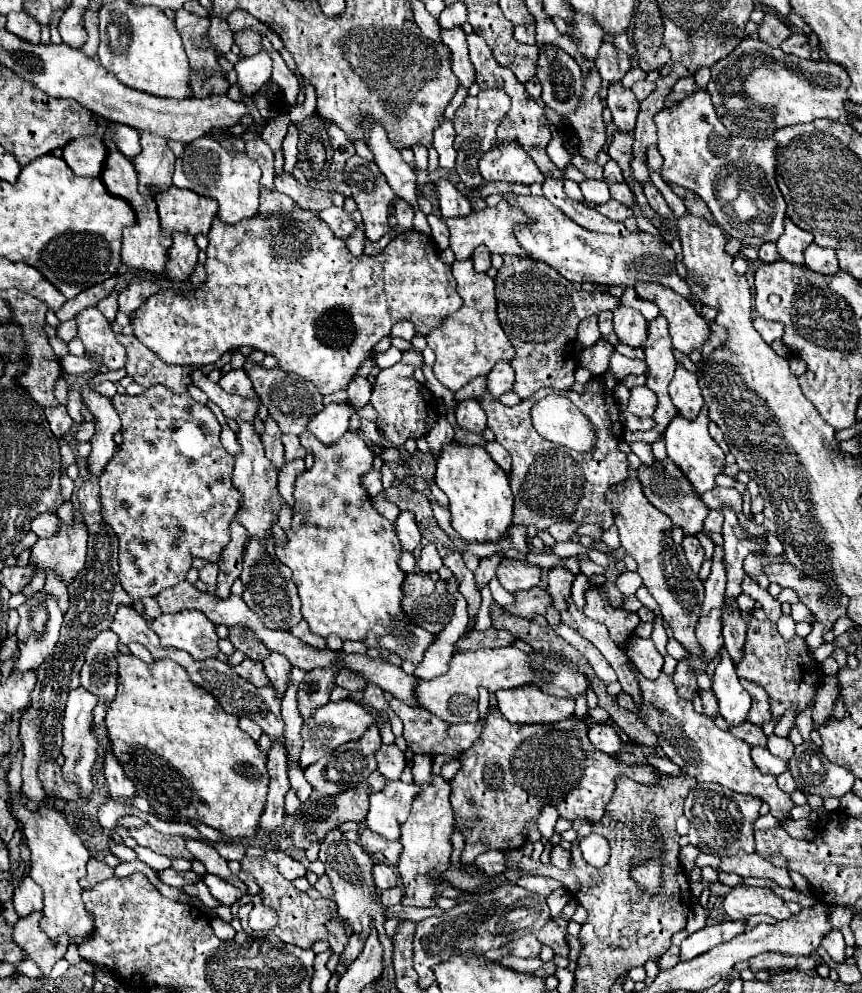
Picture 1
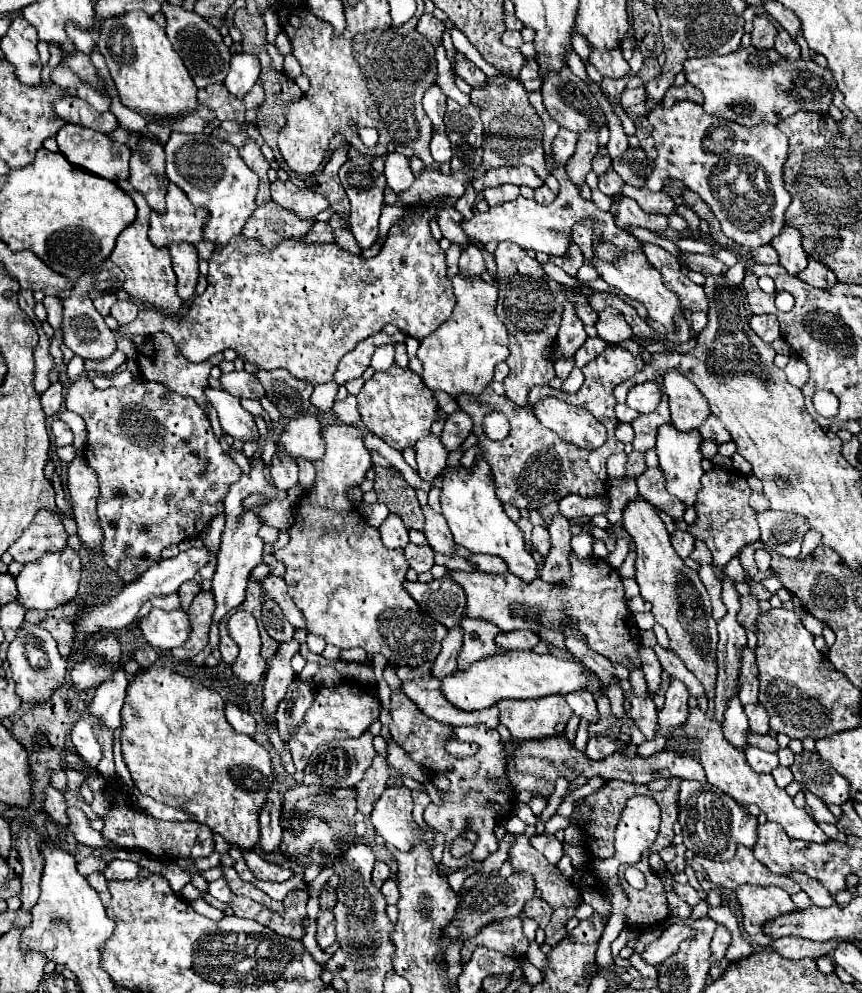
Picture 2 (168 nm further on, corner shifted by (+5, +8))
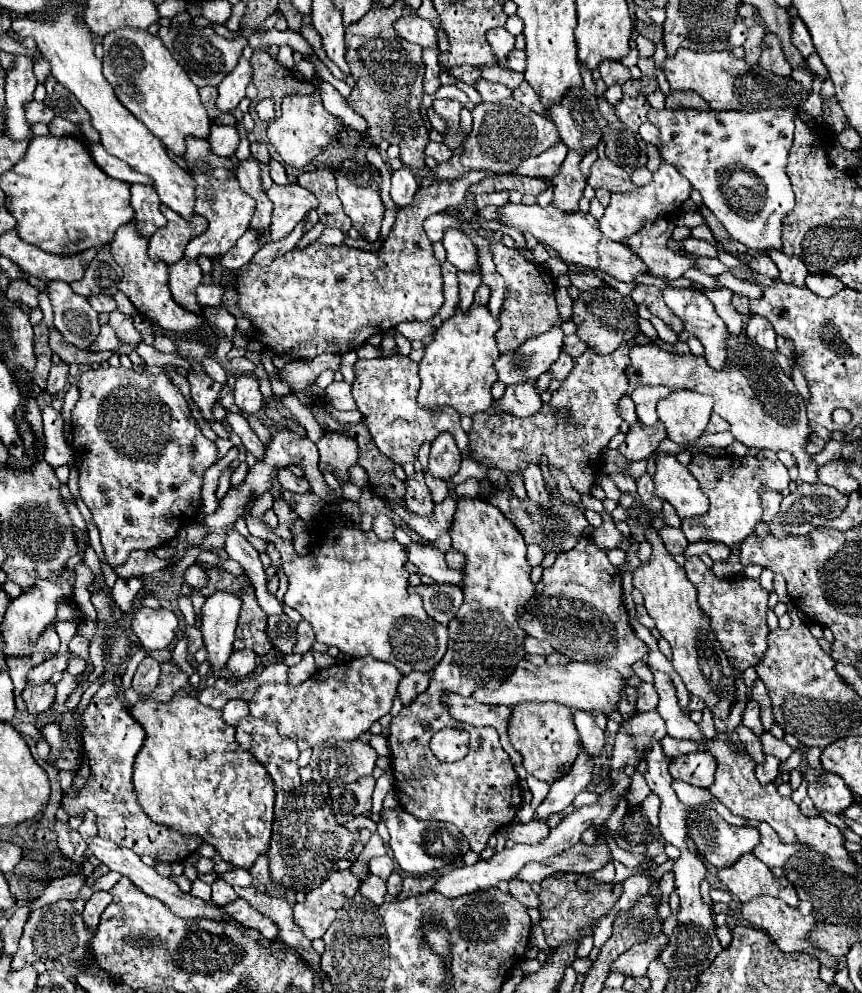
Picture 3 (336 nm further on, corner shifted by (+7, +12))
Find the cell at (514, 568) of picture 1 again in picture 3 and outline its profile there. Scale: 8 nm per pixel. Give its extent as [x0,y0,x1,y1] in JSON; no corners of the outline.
[445,551,467,569]

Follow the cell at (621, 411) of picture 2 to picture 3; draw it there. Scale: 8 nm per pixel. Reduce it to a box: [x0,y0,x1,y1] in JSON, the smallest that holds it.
[618,395,637,425]

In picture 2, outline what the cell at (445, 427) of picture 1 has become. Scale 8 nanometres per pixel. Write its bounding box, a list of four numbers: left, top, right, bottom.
[415,433,449,483]

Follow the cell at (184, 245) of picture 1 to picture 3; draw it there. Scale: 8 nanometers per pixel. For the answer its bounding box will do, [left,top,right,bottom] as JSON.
[169,257,201,313]

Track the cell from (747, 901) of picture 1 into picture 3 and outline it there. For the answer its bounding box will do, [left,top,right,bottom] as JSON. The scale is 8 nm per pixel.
[741,895,839,967]

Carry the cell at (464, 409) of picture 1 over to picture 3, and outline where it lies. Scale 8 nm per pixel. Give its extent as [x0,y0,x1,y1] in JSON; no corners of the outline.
[429,431,461,481]

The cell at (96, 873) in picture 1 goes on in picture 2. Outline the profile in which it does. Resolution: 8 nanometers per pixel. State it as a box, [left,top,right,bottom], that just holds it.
[87,871,111,905]

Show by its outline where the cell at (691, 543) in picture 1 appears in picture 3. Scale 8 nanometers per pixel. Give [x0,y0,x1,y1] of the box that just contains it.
[659,527,689,555]

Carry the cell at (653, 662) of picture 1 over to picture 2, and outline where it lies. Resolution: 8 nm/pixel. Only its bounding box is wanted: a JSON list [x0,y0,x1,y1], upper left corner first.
[641,647,661,695]

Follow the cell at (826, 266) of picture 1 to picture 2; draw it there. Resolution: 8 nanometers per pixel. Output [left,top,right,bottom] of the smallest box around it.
[799,259,837,289]

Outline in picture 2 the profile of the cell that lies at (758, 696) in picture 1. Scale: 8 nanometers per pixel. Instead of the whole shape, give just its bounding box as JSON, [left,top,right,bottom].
[743,705,769,735]

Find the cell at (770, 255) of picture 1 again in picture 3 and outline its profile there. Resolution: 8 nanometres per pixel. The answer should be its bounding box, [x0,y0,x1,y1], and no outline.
[749,253,777,279]

